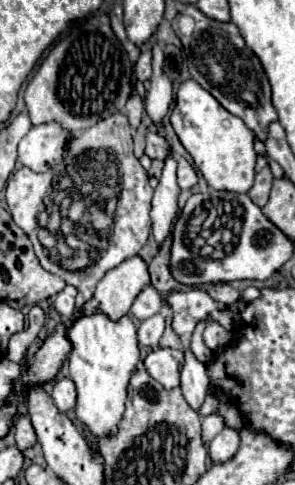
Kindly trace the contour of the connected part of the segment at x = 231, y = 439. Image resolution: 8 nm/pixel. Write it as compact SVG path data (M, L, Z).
M224 428L224 430L212 440L212 444L208 446L212 464L224 464L224 462L228 462L228 460L238 452L238 444L240 444L238 434L236 434L232 428Z

